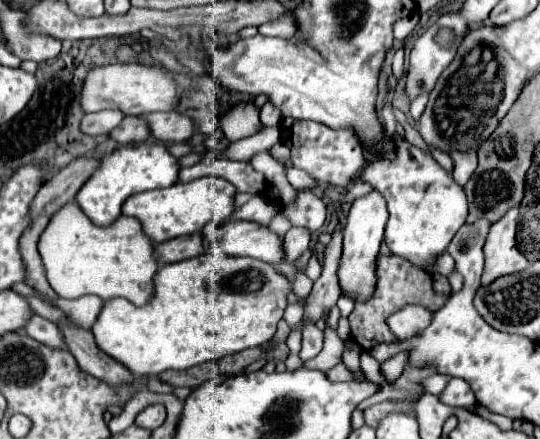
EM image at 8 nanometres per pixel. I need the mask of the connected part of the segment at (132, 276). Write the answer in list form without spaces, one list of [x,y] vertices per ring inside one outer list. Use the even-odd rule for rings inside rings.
[[[76,202],[62,206],[46,226],[40,236],[38,250],[44,262],[44,270],[48,276],[48,284],[62,298],[80,298],[84,294],[96,294],[102,300],[110,298],[128,298],[136,306],[144,306],[154,298],[154,276],[158,272],[158,256],[154,250],[154,242],[144,234],[140,220],[130,216],[120,216],[110,228],[98,228],[90,222],[90,218],[78,208]]]

